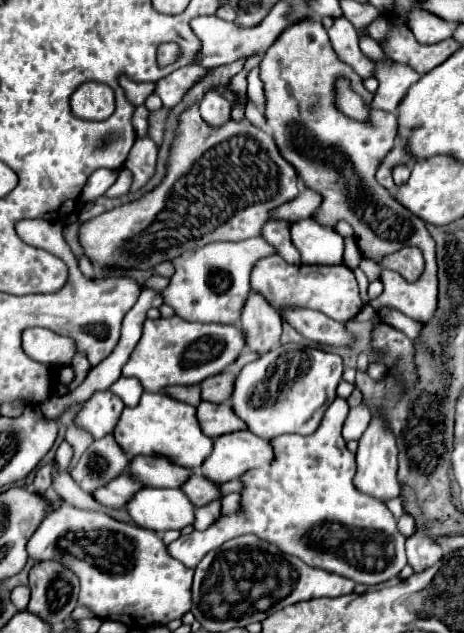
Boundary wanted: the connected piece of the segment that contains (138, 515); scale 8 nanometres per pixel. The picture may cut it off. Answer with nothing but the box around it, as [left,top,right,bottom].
[125,488,193,532]

